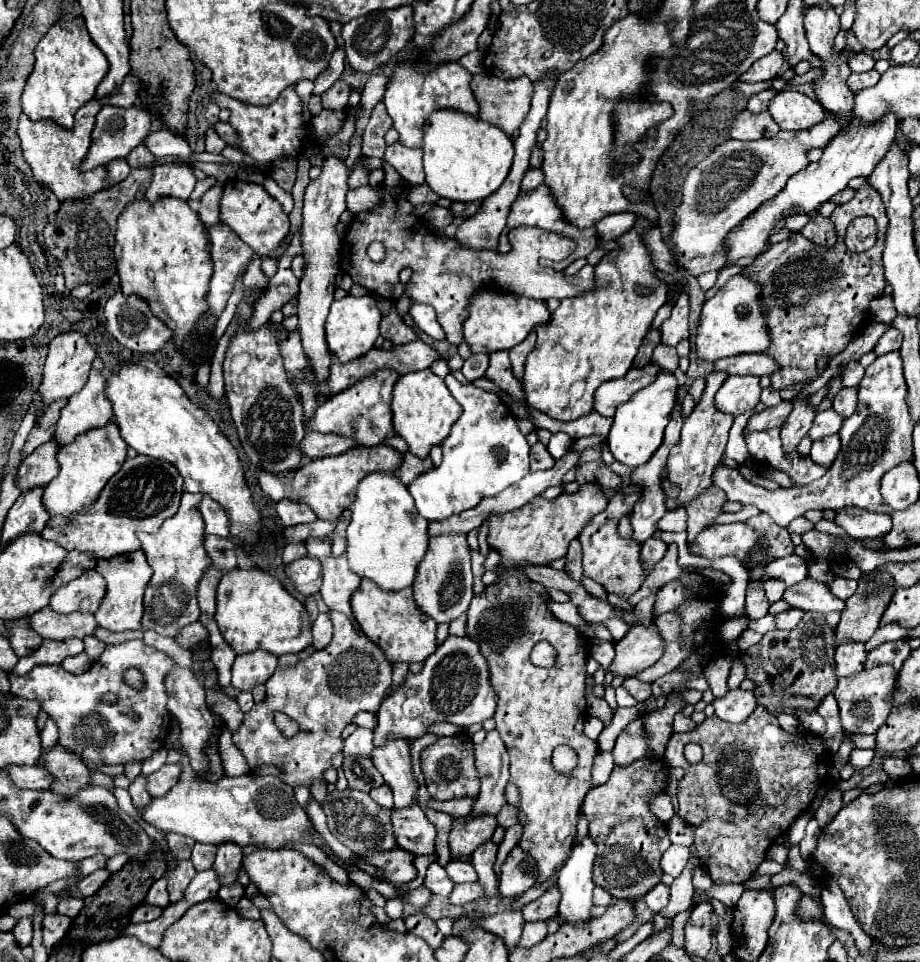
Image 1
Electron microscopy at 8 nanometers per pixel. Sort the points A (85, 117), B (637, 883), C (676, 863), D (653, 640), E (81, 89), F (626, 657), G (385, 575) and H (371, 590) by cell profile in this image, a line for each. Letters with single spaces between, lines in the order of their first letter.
A
B
C
D F
E
G
H

